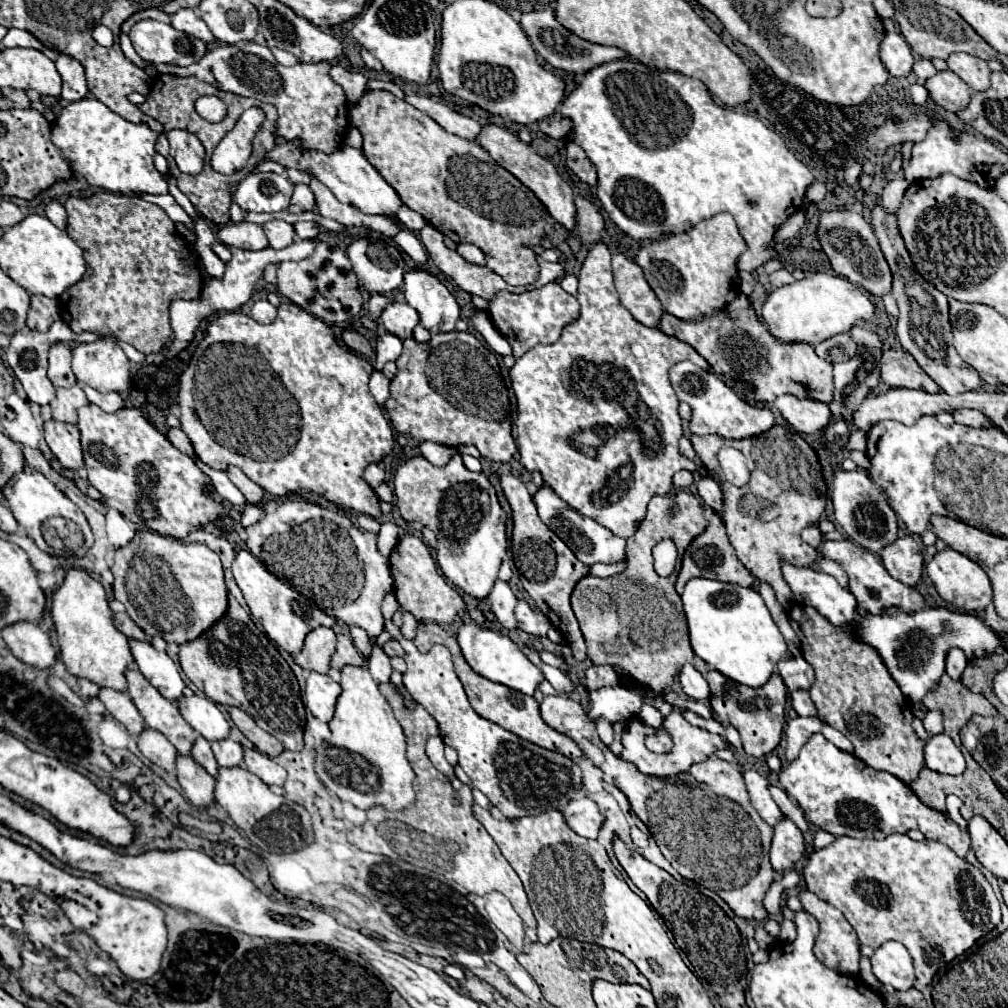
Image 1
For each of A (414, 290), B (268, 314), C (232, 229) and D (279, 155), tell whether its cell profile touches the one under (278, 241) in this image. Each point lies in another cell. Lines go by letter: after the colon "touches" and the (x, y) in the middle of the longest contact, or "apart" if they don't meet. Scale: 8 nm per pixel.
A: apart
B: apart
C: touches (265, 235)
D: apart

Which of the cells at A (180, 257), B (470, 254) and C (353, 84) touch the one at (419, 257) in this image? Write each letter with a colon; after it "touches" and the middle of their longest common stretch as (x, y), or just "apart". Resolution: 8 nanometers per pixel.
A: apart
B: apart
C: apart

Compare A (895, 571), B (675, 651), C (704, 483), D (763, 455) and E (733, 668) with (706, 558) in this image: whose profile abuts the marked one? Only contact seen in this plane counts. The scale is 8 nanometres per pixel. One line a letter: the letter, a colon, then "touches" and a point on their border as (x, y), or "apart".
A: apart
B: touches (686, 548)
C: touches (712, 509)
D: touches (733, 546)
E: touches (716, 580)

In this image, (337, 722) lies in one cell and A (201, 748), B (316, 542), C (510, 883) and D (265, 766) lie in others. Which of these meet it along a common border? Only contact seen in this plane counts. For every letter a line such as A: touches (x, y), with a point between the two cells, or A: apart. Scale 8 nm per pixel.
A: apart
B: touches (371, 675)
C: touches (405, 755)
D: apart

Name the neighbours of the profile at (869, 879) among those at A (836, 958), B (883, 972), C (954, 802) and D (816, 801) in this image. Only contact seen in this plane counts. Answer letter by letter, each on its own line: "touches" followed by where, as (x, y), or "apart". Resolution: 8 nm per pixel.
A: touches (838, 910)
B: touches (906, 950)
C: apart
D: touches (871, 838)

